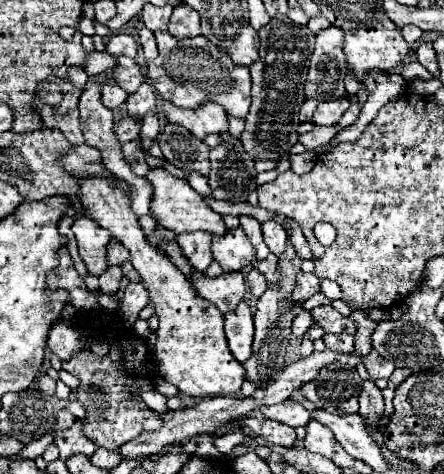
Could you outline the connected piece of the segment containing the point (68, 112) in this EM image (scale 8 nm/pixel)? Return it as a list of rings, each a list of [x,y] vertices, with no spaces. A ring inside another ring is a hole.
[[[67,84],[67,90],[63,94],[65,98],[57,108],[37,104],[37,112],[39,112],[41,120],[51,128],[59,128],[65,134],[65,138],[73,144],[83,142],[83,134],[81,134],[81,126],[79,126],[79,114],[77,114],[79,94],[81,94],[81,90]]]

